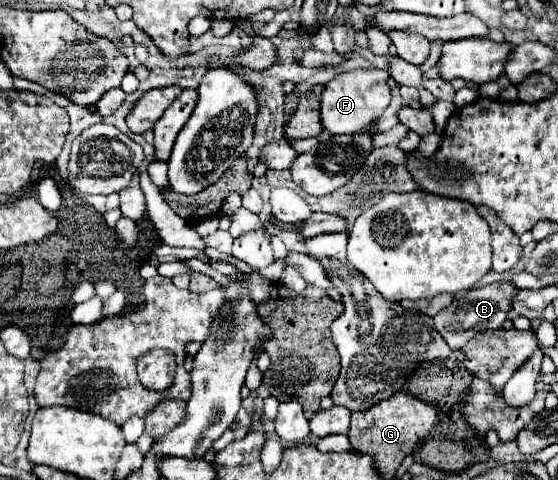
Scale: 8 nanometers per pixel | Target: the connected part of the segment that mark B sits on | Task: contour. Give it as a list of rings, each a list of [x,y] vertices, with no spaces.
[[[494,282],[494,284],[482,286],[482,288],[464,290],[460,294],[456,294],[454,304],[450,304],[446,310],[440,310],[434,316],[434,326],[436,326],[436,330],[442,334],[442,338],[446,340],[446,344],[452,350],[460,350],[460,348],[464,348],[464,344],[476,332],[502,328],[502,324],[508,320],[508,312],[512,308],[512,300],[514,300],[514,296],[518,292],[520,292],[520,288],[516,288],[512,282]]]

